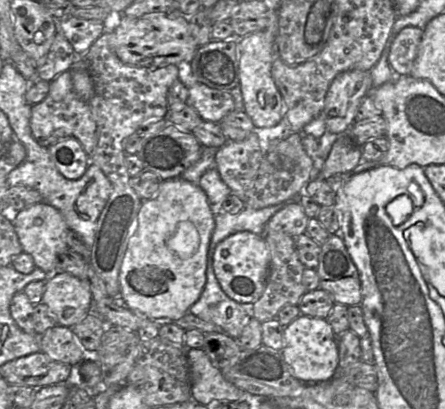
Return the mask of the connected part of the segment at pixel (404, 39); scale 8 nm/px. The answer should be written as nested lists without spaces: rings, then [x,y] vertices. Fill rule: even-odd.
[[[408,26],[394,38],[388,55],[388,62],[396,75],[410,75],[422,40],[423,29]]]

